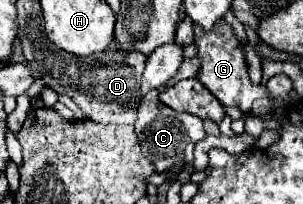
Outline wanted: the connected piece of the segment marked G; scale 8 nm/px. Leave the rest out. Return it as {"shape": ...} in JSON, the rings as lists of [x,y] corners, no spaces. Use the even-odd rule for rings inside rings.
{"shape":[[[217,21],[217,25],[211,31],[203,31],[195,27],[195,43],[199,47],[199,61],[201,61],[201,71],[199,71],[199,81],[221,101],[225,107],[239,107],[243,113],[251,111],[253,101],[270,97],[265,86],[251,85],[249,75],[247,75],[247,61],[243,53],[243,45],[235,39],[231,27],[225,21]]]}

